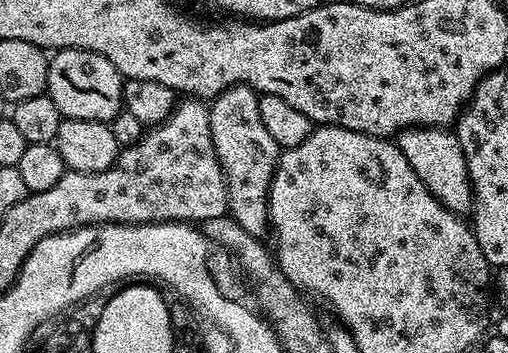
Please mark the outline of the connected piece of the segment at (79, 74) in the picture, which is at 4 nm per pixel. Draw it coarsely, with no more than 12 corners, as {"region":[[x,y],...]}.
{"region":[[61,48],[46,95],[69,120],[111,122],[124,81],[102,54]]}

